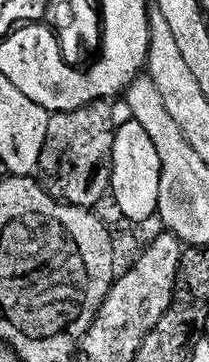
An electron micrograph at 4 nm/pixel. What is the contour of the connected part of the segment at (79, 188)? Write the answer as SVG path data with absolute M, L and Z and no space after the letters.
M87 103L73 111L58 111L52 115L46 129L46 145L38 168L42 186L62 203L71 207L95 208L112 186L112 154L117 125L111 116L112 103Z

